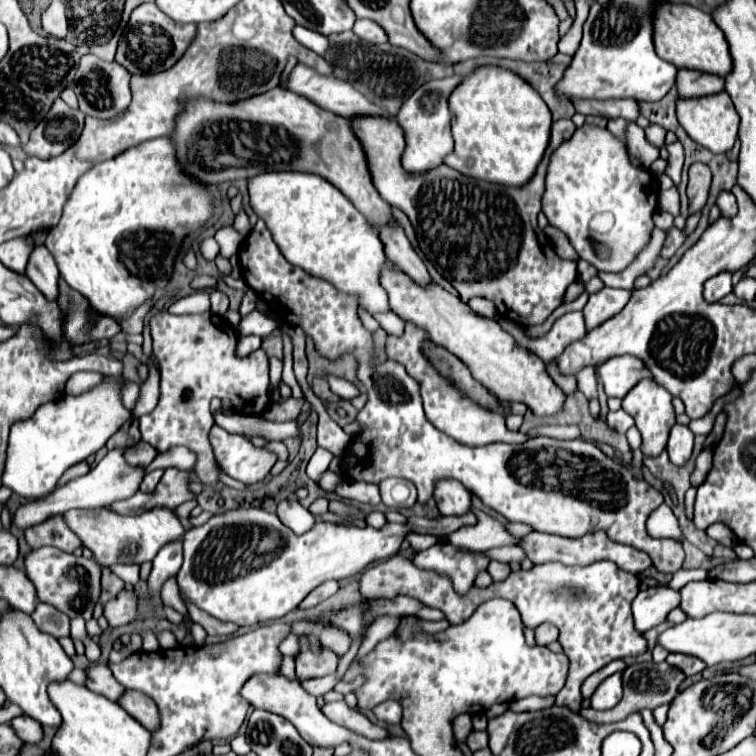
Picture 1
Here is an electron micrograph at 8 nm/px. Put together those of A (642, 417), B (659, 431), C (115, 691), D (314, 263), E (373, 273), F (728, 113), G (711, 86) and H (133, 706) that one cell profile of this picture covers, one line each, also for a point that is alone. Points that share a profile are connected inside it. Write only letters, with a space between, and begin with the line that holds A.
A B
C
D E
F
G
H

